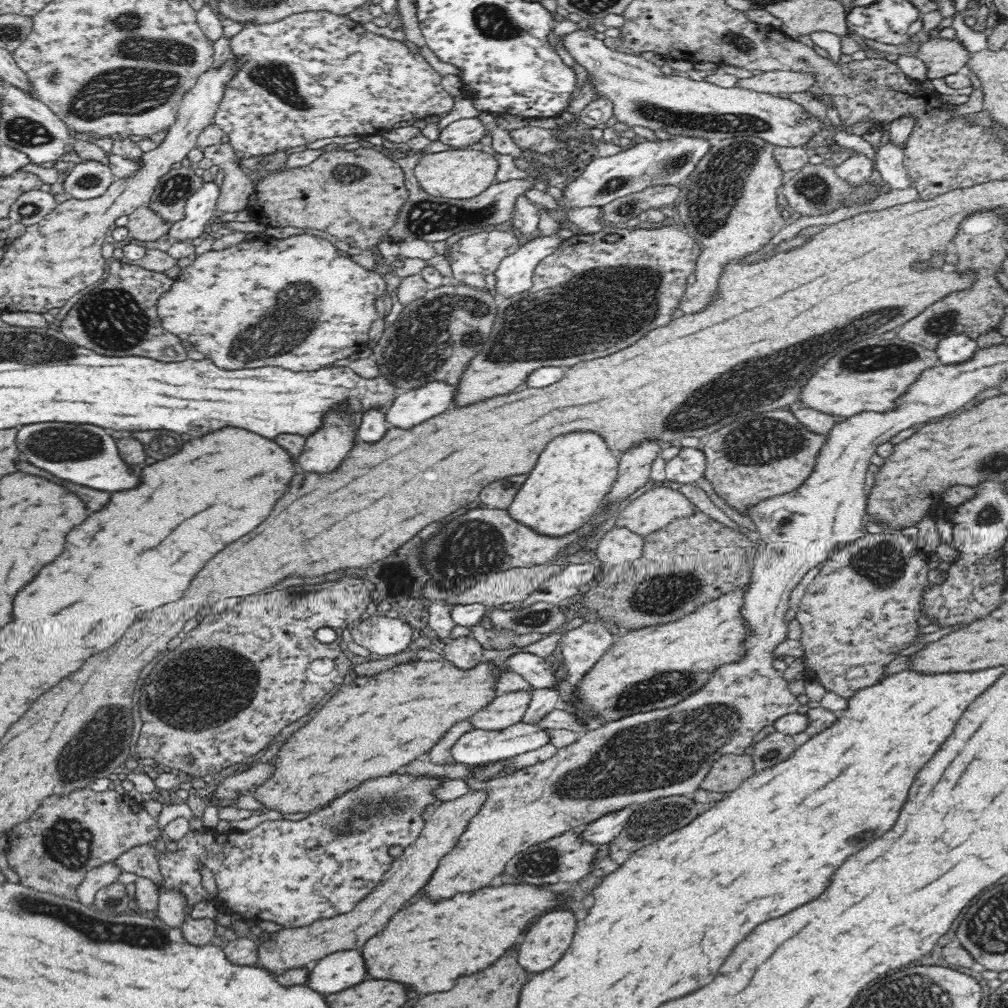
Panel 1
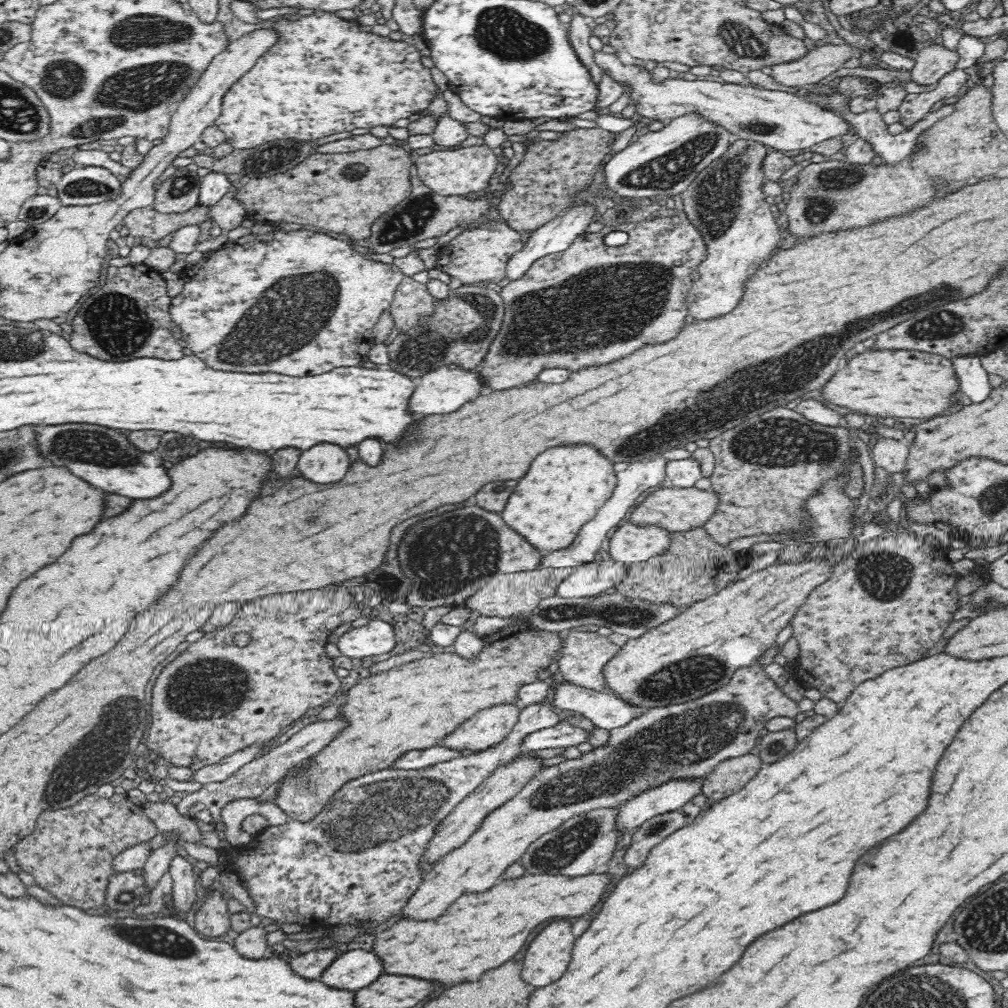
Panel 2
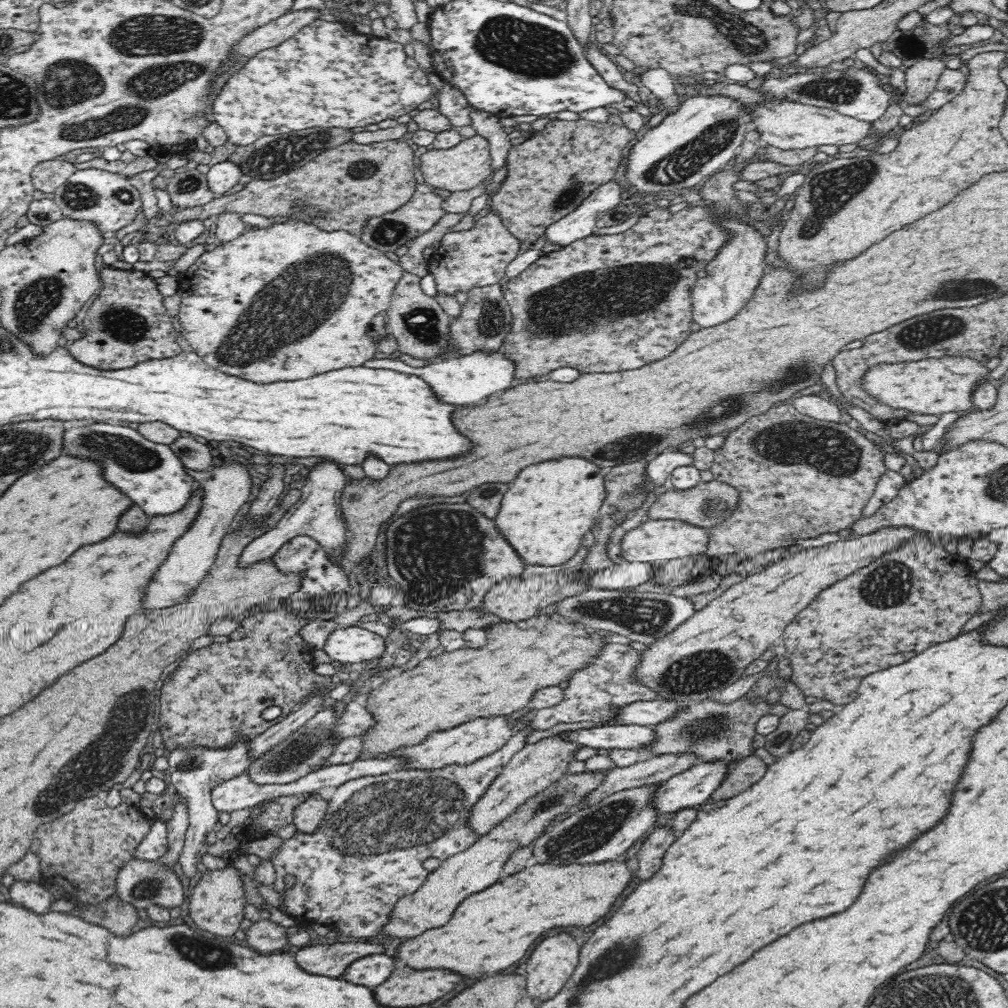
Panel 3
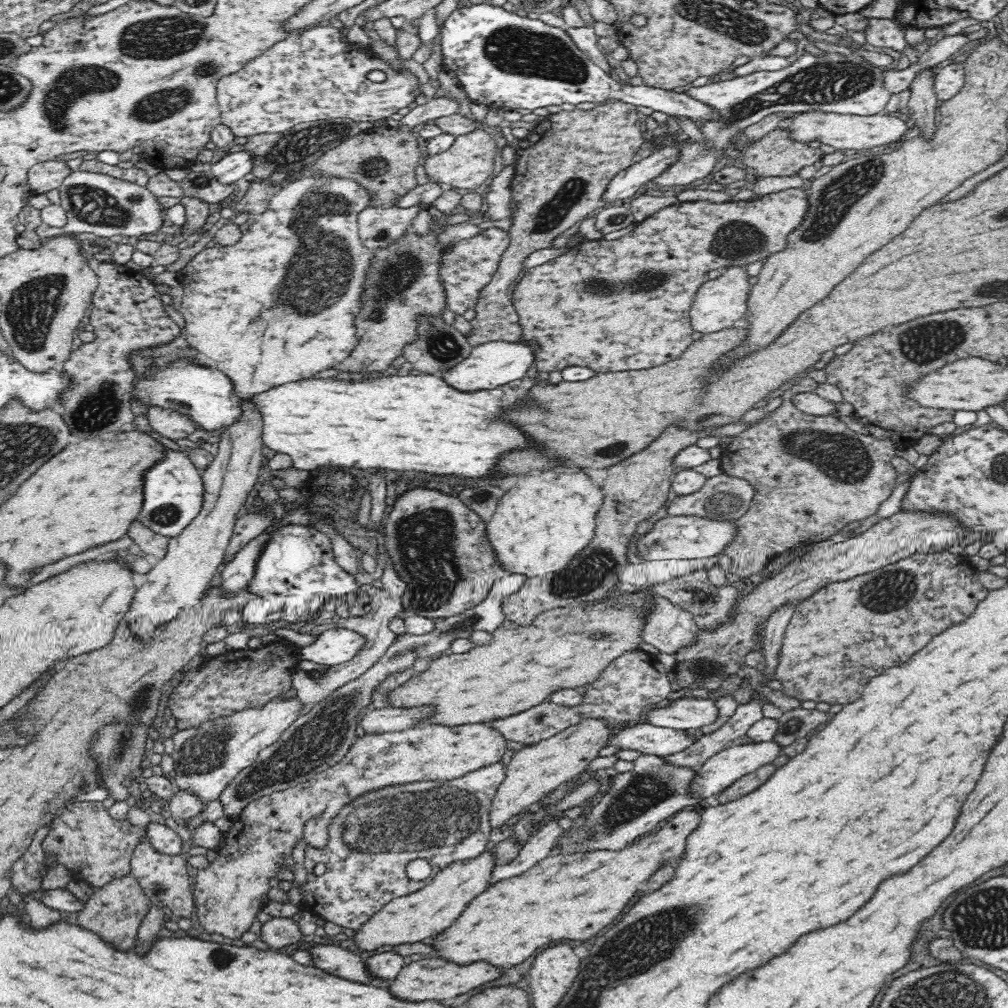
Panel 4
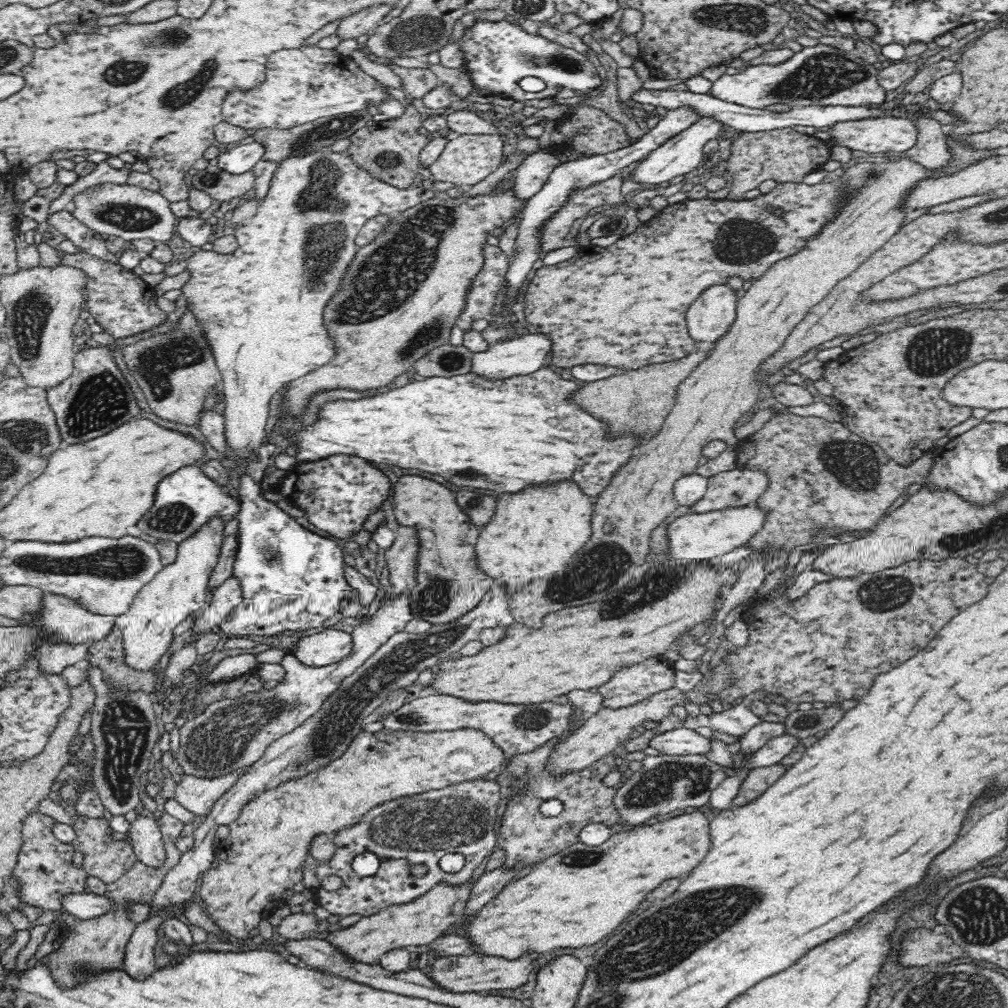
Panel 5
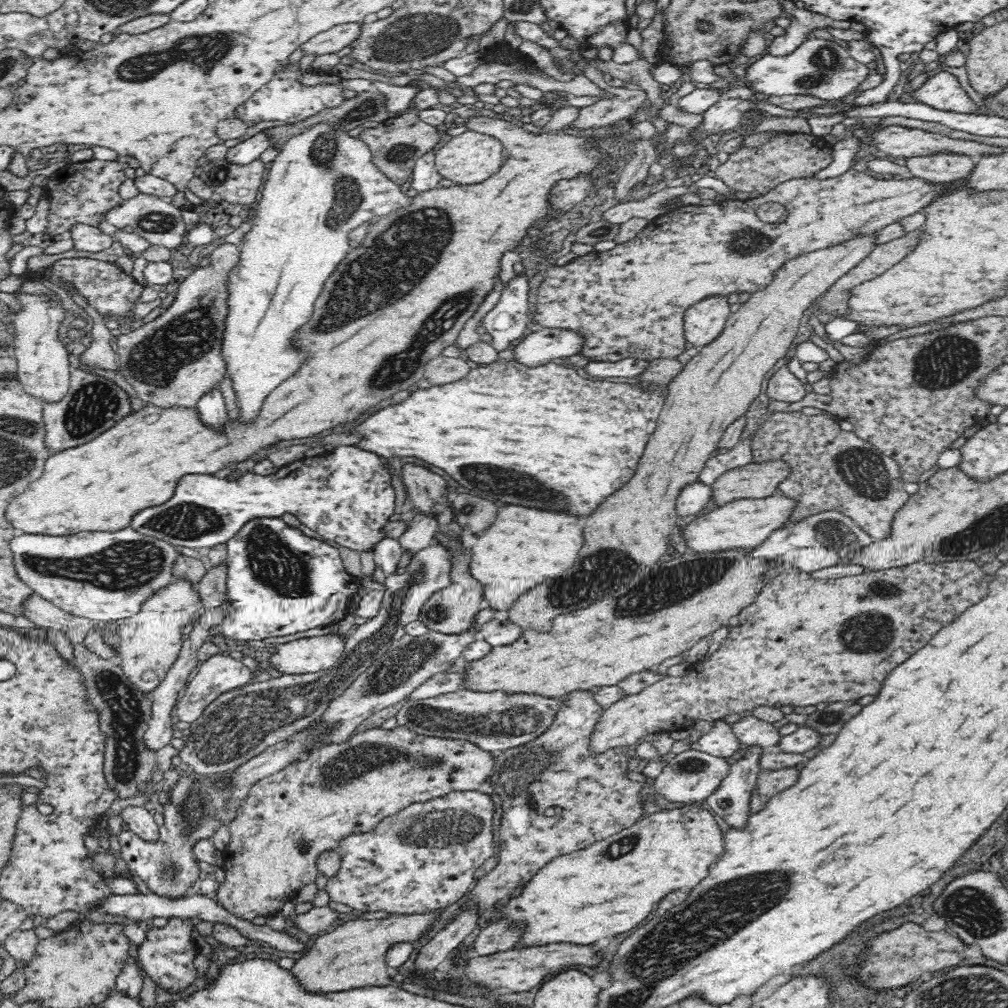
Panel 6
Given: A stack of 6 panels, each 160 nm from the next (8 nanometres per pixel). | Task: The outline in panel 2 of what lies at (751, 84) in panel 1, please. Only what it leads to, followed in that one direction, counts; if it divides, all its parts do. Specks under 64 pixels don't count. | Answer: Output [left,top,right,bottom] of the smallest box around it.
[770,43,853,89]

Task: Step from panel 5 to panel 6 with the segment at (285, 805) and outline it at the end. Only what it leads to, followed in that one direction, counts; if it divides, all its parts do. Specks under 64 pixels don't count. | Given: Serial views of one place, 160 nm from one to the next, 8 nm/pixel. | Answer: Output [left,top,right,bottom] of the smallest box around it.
[212,725,496,922]

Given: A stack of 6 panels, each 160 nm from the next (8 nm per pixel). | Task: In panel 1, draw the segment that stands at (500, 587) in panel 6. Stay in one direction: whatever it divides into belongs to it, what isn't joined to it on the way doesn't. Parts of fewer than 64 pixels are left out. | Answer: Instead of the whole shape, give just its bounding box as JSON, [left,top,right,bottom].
[508,432,619,536]

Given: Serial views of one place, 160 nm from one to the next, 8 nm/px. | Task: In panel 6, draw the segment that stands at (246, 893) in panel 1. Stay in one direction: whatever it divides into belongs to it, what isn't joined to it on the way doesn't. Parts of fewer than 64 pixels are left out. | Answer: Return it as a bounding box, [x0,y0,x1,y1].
[325,790,497,914]

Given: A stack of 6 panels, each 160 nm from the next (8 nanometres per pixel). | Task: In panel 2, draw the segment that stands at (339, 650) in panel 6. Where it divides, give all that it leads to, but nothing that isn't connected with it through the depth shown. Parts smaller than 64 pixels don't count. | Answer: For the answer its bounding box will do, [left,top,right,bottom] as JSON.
[338,618,397,662]

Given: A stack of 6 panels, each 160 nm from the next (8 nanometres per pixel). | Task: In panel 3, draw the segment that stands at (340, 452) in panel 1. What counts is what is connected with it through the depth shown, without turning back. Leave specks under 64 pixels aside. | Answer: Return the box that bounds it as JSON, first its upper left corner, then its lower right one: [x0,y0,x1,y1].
[239,458,347,566]

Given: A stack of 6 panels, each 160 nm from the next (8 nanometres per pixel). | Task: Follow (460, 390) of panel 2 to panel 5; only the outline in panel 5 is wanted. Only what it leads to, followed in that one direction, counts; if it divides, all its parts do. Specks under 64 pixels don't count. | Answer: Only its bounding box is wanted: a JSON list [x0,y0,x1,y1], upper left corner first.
[470,333,552,380]

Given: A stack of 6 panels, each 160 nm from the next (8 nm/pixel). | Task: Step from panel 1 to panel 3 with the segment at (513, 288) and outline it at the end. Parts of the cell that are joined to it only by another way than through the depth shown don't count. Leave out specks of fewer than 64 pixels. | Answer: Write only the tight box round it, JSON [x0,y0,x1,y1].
[542,181,620,247]

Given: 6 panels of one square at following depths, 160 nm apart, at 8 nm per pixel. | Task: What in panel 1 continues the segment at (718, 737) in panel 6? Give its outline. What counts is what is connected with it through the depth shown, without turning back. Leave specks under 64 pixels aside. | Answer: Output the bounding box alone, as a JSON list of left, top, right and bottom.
[451,721,549,765]

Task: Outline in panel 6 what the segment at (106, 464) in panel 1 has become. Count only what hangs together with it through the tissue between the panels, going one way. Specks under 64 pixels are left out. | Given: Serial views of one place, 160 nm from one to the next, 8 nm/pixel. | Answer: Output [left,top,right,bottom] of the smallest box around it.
[132,446,395,553]

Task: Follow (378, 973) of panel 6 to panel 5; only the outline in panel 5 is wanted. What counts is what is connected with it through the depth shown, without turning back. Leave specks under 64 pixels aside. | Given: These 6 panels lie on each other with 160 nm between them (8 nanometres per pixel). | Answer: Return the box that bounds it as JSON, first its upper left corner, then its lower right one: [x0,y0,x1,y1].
[325,872,479,964]

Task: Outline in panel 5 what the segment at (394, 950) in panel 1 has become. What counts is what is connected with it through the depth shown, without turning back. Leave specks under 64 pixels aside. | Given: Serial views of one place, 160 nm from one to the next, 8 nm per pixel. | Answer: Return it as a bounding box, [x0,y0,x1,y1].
[466,810,710,960]

